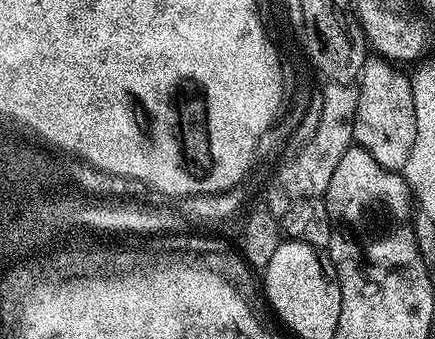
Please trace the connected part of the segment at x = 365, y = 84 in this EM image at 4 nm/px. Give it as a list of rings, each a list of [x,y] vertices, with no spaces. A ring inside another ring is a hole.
[[[369,56],[365,61],[358,78],[358,107],[356,118],[352,124],[352,140],[359,148],[368,152],[370,159],[387,169],[402,171],[410,159],[410,147],[414,147],[416,134],[416,116],[414,115],[414,95],[412,94],[412,81],[398,73],[393,64],[381,59],[379,56]]]

